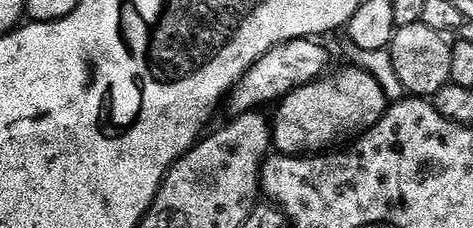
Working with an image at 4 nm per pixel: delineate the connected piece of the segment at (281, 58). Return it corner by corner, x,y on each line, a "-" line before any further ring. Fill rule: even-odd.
315,38
283,40
280,44
274,44
272,48
268,48
238,77
237,83
230,93
232,102
237,106
236,109
256,109
258,106
263,106
259,104
265,103
266,100
273,99
272,101
274,101
290,90
322,77
328,71
326,68
331,56
327,53
326,46
318,44
319,42

